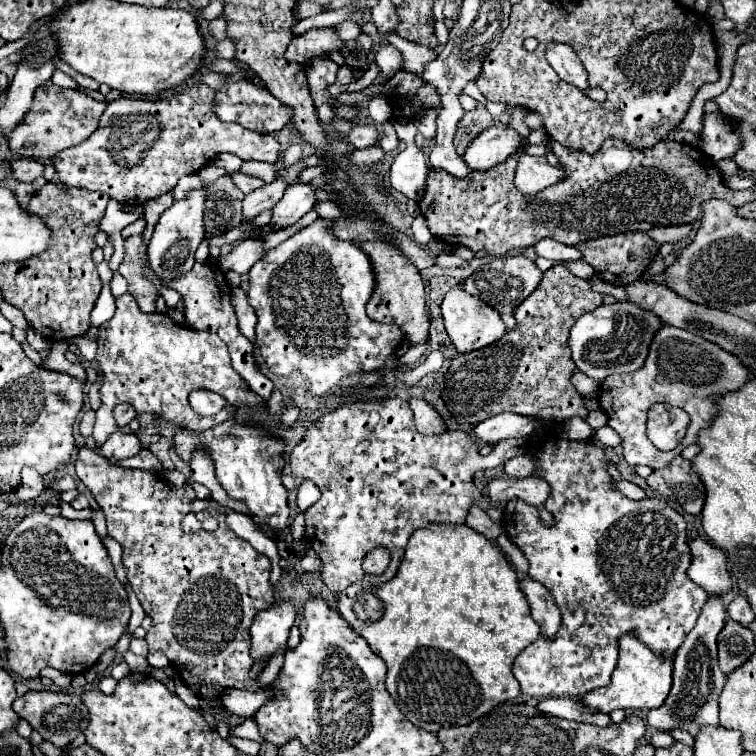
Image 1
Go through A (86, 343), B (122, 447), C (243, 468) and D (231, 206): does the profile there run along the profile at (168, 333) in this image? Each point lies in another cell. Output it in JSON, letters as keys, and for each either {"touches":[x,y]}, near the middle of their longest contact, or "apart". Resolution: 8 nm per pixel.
{"A":{"touches":[96,348]},"B":{"touches":[106,441]},"C":{"touches":[209,428]},"D":"apart"}

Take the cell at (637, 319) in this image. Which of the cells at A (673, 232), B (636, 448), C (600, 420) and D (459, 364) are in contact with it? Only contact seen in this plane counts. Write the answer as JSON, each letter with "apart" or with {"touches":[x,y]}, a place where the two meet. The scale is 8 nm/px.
{"A":"apart","B":{"touches":[644,361]},"C":"apart","D":{"touches":[569,335]}}

